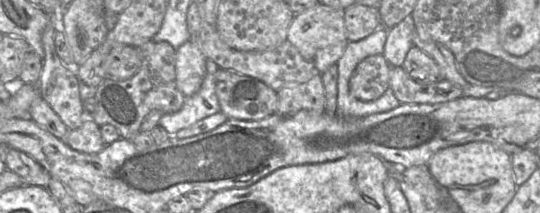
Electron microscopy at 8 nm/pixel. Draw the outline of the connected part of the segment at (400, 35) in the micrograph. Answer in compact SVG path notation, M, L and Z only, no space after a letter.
M406 16L400 23L387 29L383 56L390 66L403 67L405 57L413 45L414 20Z

